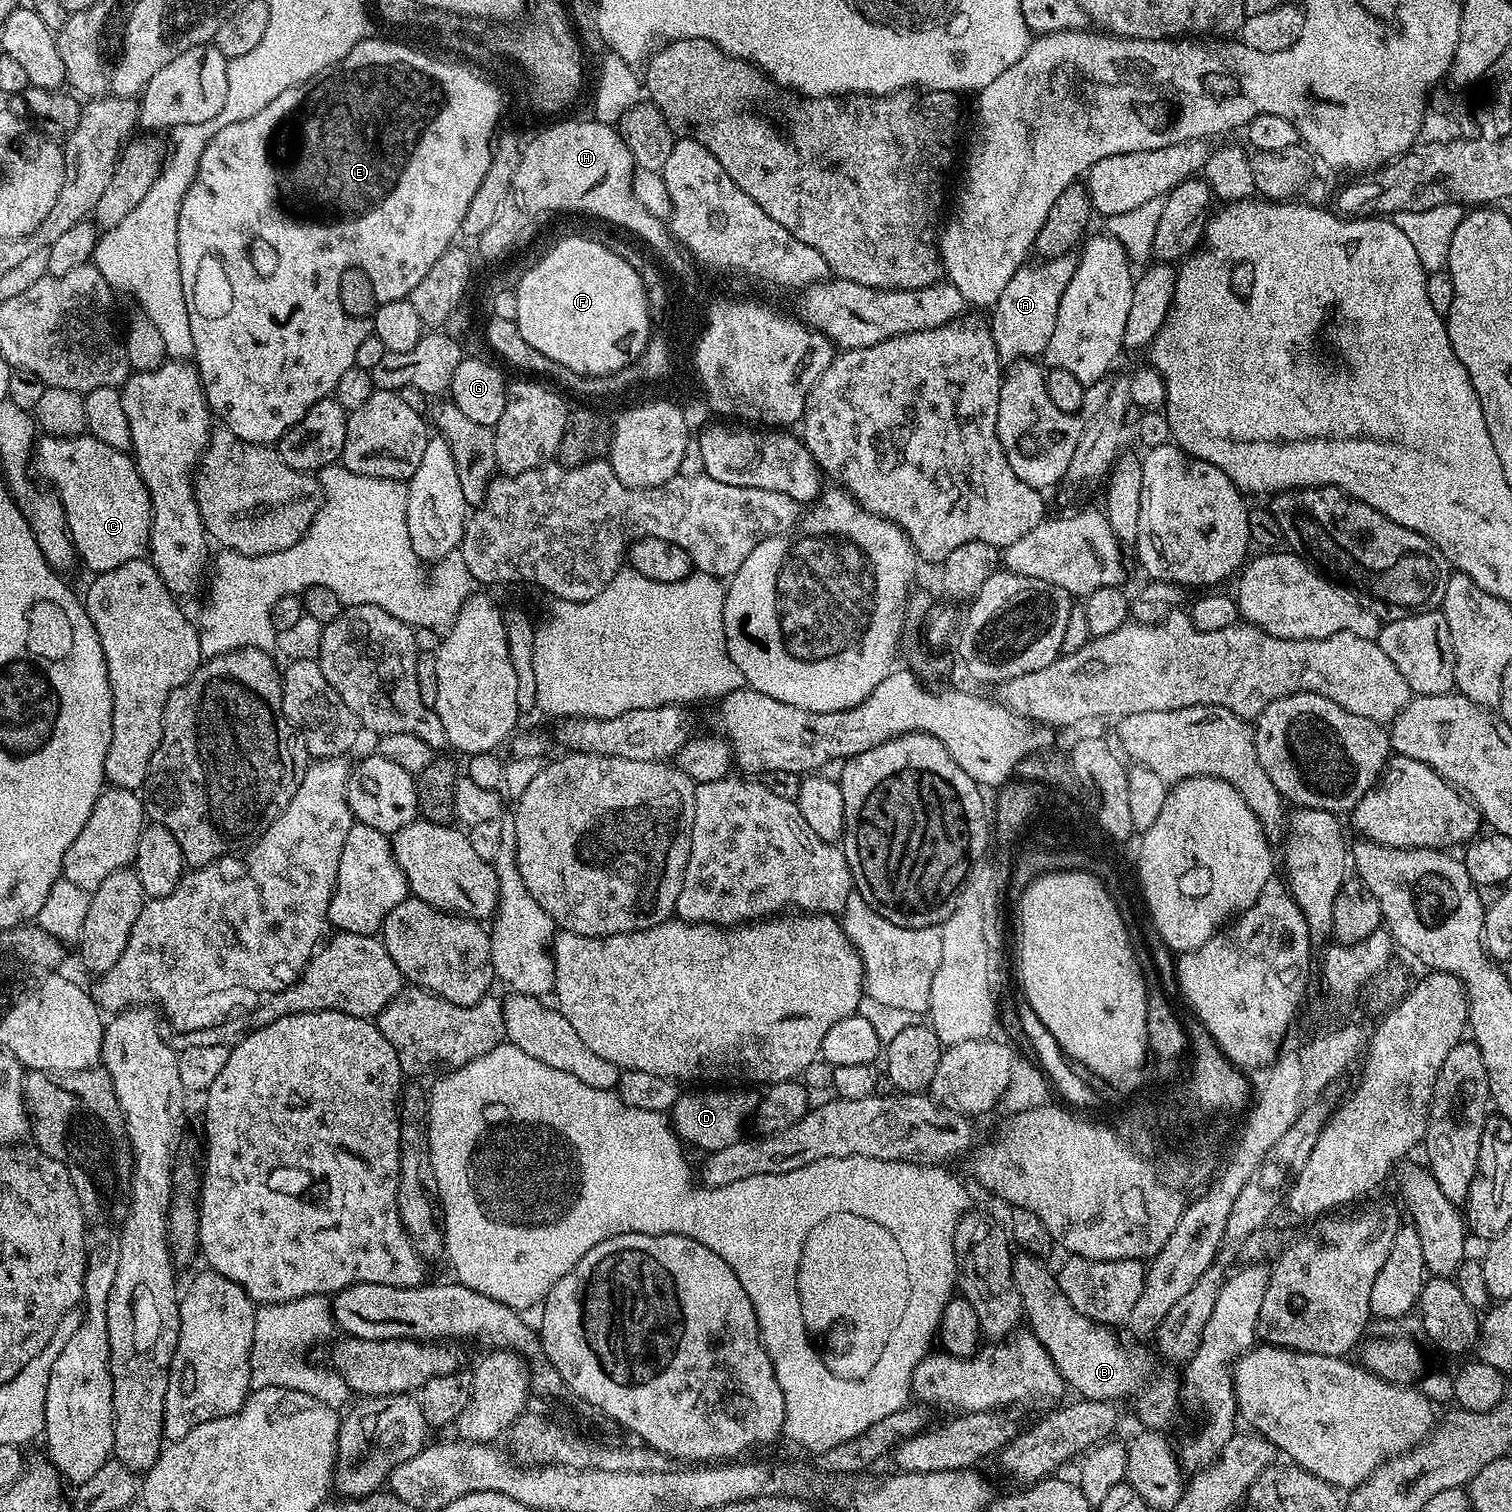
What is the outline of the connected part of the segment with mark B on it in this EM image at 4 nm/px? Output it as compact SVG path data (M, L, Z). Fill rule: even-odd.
M1020 1250L1012 1258L1012 1277L1014 1286L1018 1286L1018 1294L1022 1298L1024 1307L1024 1320L1027 1327L1042 1342L1042 1346L1050 1354L1054 1366L1062 1374L1065 1385L1072 1388L1086 1400L1106 1400L1121 1402L1128 1400L1131 1396L1136 1396L1136 1412L1140 1415L1140 1420L1145 1429L1164 1430L1167 1424L1176 1416L1176 1407L1182 1404L1182 1384L1172 1372L1155 1372L1152 1369L1152 1360L1140 1348L1128 1349L1118 1337L1113 1329L1106 1324L1099 1324L1074 1310L1070 1306L1070 1298L1062 1294L1060 1281L1057 1273L1052 1272L1044 1265L1045 1261L1039 1256L1031 1256L1029 1252Z

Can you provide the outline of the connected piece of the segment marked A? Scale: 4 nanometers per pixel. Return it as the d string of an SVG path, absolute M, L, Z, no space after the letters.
M1072 254L1045 260L1037 263L1037 268L1020 268L1014 278L1006 282L1006 290L1002 290L990 312L994 346L1005 365L1011 366L1017 360L1043 357L1050 334L1054 334L1054 322L1058 322L1062 294L1066 294L1066 286L1070 286L1070 278L1074 278L1076 273L1076 261L1077 257Z

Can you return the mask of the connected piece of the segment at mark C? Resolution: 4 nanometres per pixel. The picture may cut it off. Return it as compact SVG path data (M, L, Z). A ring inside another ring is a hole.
M81 434L78 436L50 436L41 435L34 445L34 472L41 476L45 485L51 486L56 497L60 499L61 506L64 507L64 520L68 524L68 533L72 539L72 545L76 548L76 554L81 565L85 564L89 568L89 573L99 574L106 570L114 570L114 566L122 566L122 562L139 560L148 552L148 539L152 529L152 503L150 494L140 477L140 471L136 468L135 459L127 452L114 450L114 446L106 446L106 442L98 442L98 438Z

